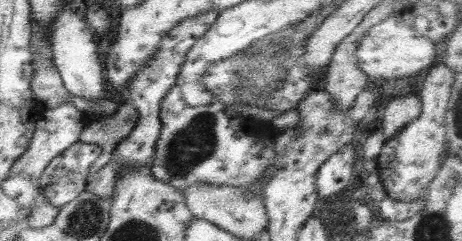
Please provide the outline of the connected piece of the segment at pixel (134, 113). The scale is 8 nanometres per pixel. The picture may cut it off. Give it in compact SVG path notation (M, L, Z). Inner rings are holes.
M122 103L112 116L100 116L98 121L87 122L79 141L98 145L102 149L101 155L91 165L90 172L98 171L110 161L116 144L130 135L136 121L138 121L138 110L128 103Z

